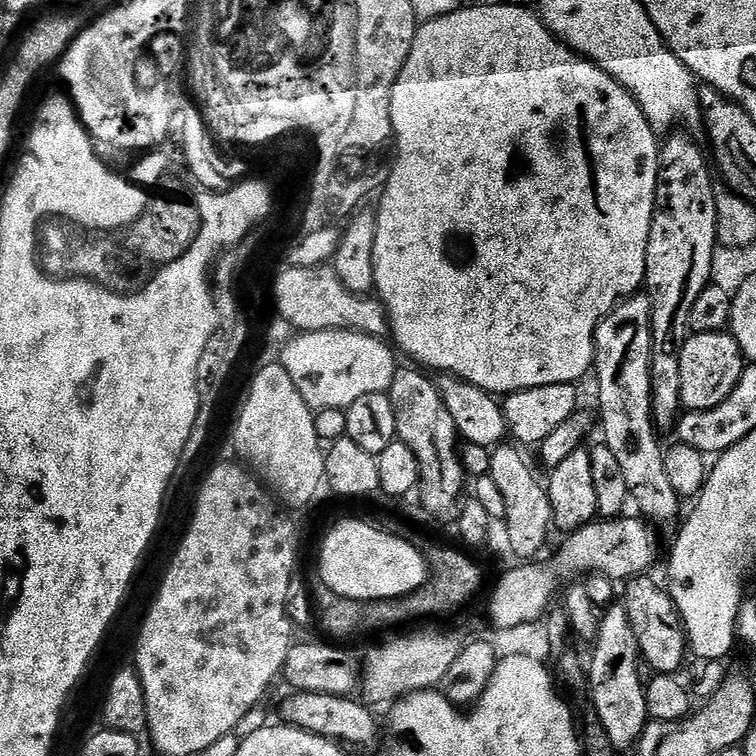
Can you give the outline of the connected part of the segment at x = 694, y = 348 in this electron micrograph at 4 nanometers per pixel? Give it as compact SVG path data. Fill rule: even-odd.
M727 331L697 332L689 335L680 351L680 369L682 370L681 405L689 412L701 412L717 408L738 386L744 373L746 361L740 355L738 342Z

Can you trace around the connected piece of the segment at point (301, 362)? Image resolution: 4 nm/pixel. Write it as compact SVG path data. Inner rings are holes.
M345 328L301 332L293 335L281 351L278 363L290 374L294 386L312 410L346 410L366 394L378 394L391 389L398 367L397 353L391 347L388 349L384 343L381 337L367 336Z

